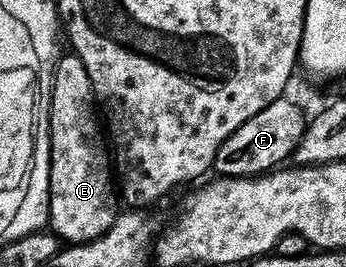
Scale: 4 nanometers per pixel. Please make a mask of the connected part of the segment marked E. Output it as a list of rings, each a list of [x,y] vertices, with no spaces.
[[[61,53],[52,69],[50,96],[50,184],[46,187],[46,222],[68,244],[89,242],[112,227],[118,213],[114,162],[98,117],[90,72],[76,54]]]

